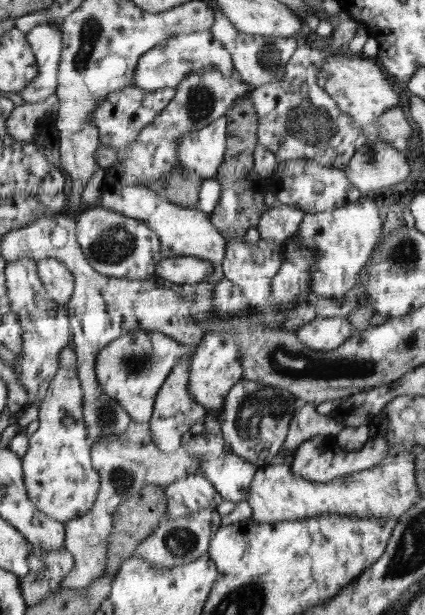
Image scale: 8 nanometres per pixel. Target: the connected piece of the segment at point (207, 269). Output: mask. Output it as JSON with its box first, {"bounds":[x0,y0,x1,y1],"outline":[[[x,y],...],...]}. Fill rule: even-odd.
{"bounds":[156,256,213,284],"outline":[[[196,256],[162,257],[157,265],[156,278],[175,284],[198,284],[213,272],[210,261]]]}

